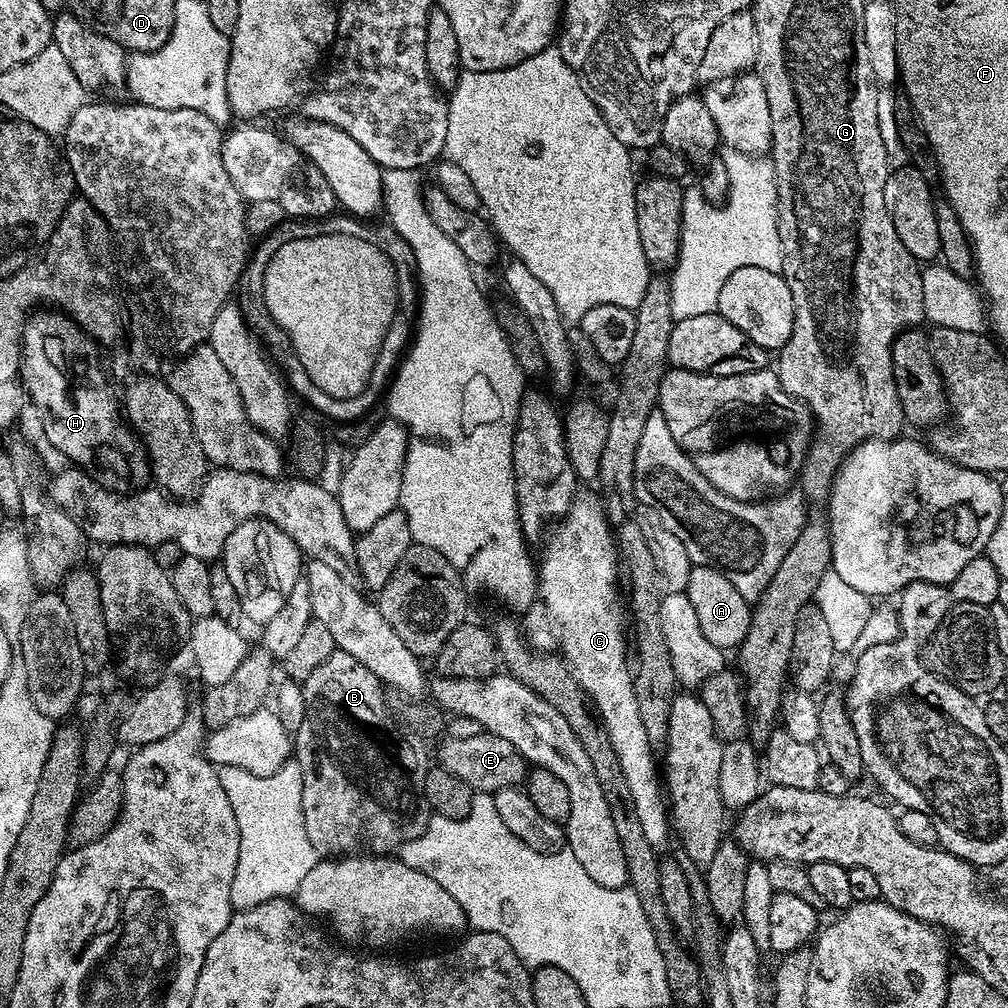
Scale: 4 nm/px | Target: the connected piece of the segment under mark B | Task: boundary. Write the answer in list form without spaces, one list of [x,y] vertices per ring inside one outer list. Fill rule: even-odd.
[[[342,651],[330,654],[314,674],[310,674],[304,681],[302,687],[305,696],[305,714],[307,724],[294,733],[294,760],[302,770],[302,818],[306,822],[306,838],[310,838],[310,846],[314,846],[317,857],[320,858],[343,858],[345,856],[386,856],[395,853],[406,842],[418,838],[426,830],[430,809],[426,798],[426,774],[430,767],[428,756],[419,748],[419,743],[410,739],[409,733],[399,726],[394,717],[388,711],[388,699],[385,685],[380,679],[358,658]]]

